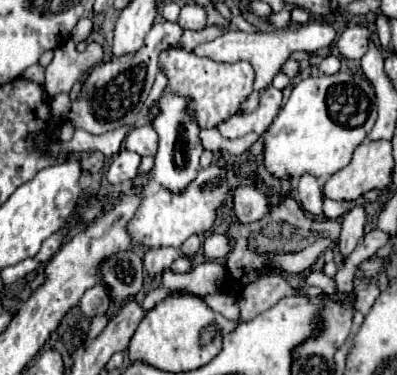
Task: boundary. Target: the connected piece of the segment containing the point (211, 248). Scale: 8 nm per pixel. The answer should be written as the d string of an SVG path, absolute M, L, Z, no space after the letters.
M212 233L206 241L204 241L204 257L208 261L218 261L224 259L230 253L230 241L226 235L220 233Z

